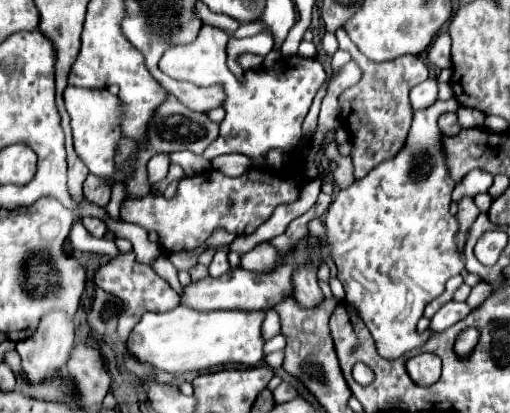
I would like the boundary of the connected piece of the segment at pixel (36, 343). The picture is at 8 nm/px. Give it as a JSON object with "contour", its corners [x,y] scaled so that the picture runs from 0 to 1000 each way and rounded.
{"contour":[[[102,753],[94,763],[86,763],[86,772],[78,772],[71,801],[39,826],[31,835],[39,864],[43,864],[43,893],[55,908],[63,932],[75,932],[86,918],[98,918],[137,864],[137,850],[145,840],[145,782],[133,763],[125,763],[125,753]]]}

